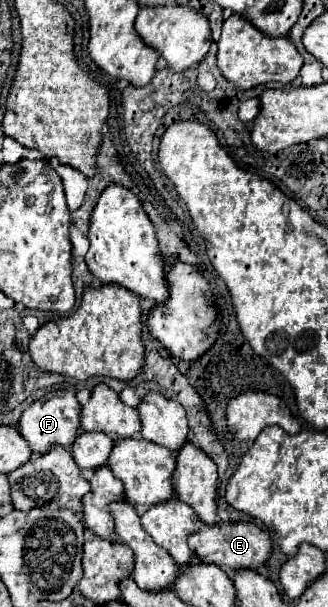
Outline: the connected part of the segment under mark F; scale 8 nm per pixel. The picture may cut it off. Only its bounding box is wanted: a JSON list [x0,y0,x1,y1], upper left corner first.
[18,391,82,453]

